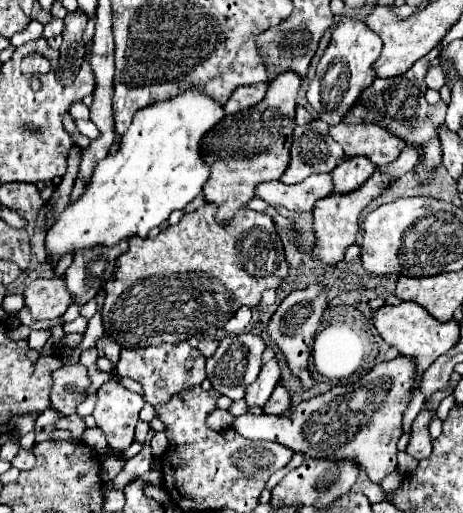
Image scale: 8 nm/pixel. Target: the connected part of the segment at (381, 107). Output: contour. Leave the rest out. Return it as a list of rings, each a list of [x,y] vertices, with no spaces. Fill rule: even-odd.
[[[426,56],[424,60],[416,62],[404,76],[396,76],[396,78],[388,78],[382,80],[378,78],[372,88],[366,88],[366,92],[362,92],[360,100],[356,102],[356,108],[344,118],[344,122],[348,124],[378,124],[384,126],[390,132],[396,132],[398,138],[402,138],[406,144],[420,144],[420,162],[416,162],[414,166],[414,178],[420,184],[428,184],[434,176],[434,172],[442,166],[442,148],[440,148],[440,126],[444,124],[444,116],[446,116],[446,104],[438,102],[438,104],[428,104],[424,100],[424,92],[426,92],[426,84],[424,84],[424,74],[428,70],[428,60],[430,56]]]

